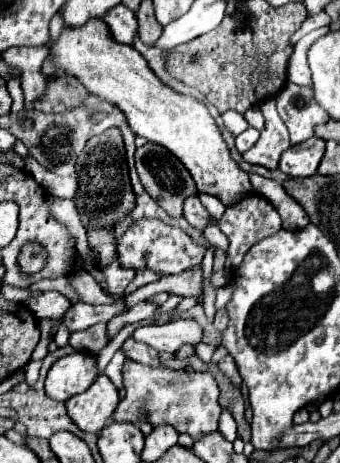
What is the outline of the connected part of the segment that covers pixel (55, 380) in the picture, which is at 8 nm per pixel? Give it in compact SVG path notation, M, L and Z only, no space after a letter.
M69 354L59 358L45 380L45 392L53 400L67 400L85 392L99 376L97 360L91 354Z

